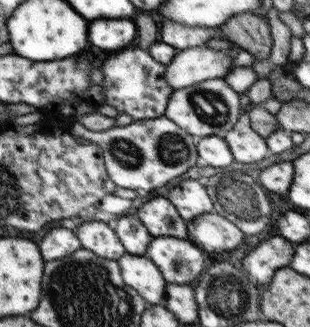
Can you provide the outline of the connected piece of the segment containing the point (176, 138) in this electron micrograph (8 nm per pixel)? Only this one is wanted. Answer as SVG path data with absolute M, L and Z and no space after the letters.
M165 115L156 119L134 120L131 125L124 127L114 126L112 129L101 132L86 130L82 124L74 121L71 126L67 127L67 130L75 137L83 137L100 146L108 175L118 187L124 187L124 189L152 191L152 189L164 187L168 181L176 179L182 173L186 173L192 165L195 166L197 163L196 157L199 157L197 145L194 143L194 136L178 127L176 123L170 121Z

